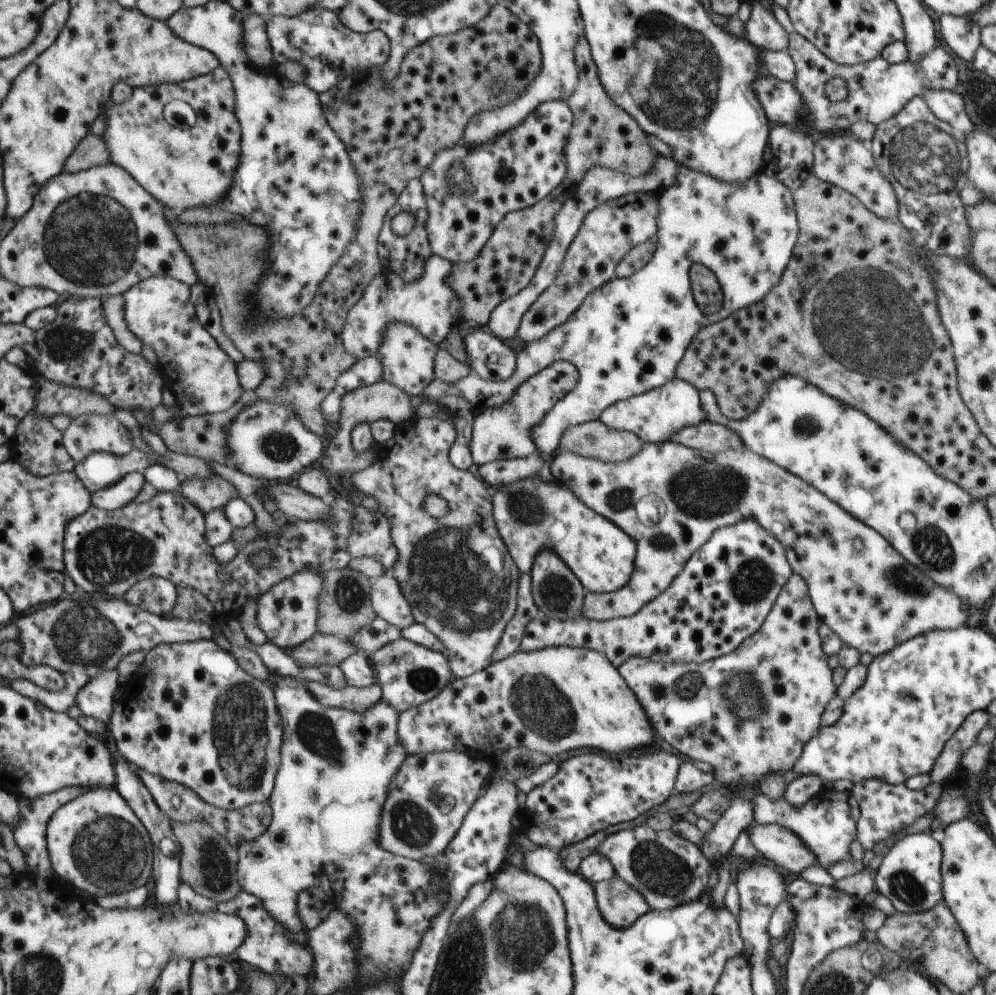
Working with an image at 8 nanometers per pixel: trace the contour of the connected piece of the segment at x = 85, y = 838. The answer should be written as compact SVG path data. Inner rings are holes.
M116 786L89 789L60 808L48 827L48 840L58 880L97 898L153 883L156 856L151 831Z

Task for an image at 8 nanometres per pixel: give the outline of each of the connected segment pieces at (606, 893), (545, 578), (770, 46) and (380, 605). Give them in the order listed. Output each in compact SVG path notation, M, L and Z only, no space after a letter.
M618 876L593 886L600 914L615 928L632 926L651 909L643 894Z
M550 548L542 550L536 556L530 576L532 596L535 604L548 618L568 620L568 618L583 616L583 603L588 590L583 586L579 578L576 578L576 574L572 572L568 564L556 552L552 552Z
M760 1L752 2L751 6L750 18L745 23L744 32L748 42L755 43L764 50L785 51L788 48L789 36L773 12L766 10Z
M391 573L382 574L374 580L371 602L375 606L375 613L382 620L400 630L414 625L417 621L410 600Z

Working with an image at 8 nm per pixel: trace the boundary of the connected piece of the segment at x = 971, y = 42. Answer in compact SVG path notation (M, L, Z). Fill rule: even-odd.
M951 14L940 15L940 32L950 50L969 64L980 48L980 32L974 22Z

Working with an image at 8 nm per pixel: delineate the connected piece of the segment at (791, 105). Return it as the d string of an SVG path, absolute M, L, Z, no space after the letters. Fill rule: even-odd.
M764 75L754 80L752 90L760 99L764 114L767 114L773 125L796 124L798 120L803 120L804 100L796 92L793 83Z

